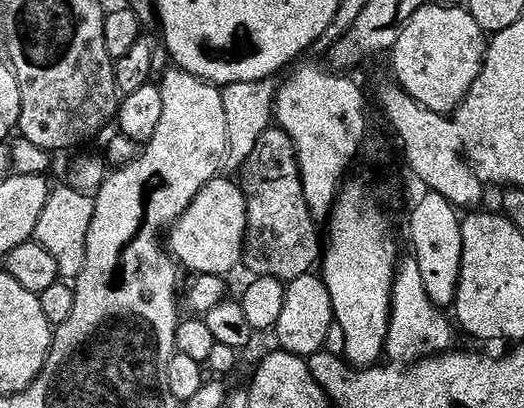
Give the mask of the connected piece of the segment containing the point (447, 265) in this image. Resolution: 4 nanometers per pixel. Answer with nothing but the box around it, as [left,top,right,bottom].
[400,191,463,309]

